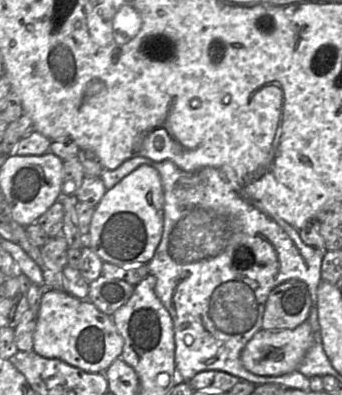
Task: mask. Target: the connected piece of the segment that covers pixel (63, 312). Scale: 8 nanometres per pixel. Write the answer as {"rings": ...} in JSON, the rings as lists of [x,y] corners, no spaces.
{"rings":[[[44,289],[33,334],[33,351],[49,359],[59,359],[85,372],[104,373],[111,363],[120,358],[123,338],[118,332],[112,316],[99,311],[89,300],[78,299],[66,291]]]}

